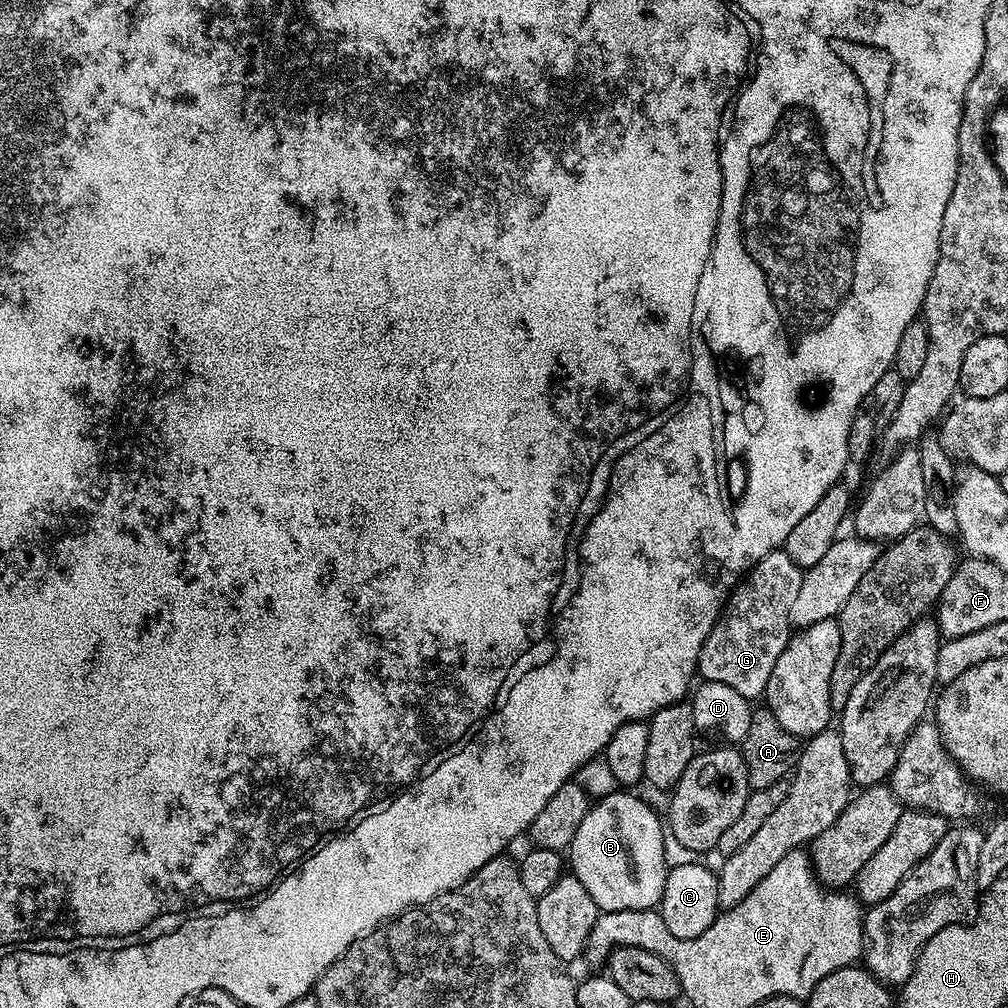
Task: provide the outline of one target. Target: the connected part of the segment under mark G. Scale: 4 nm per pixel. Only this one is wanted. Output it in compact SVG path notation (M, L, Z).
M783 549L771 551L755 564L744 580L733 589L724 605L724 611L716 620L714 627L711 628L711 632L699 652L697 673L703 681L727 684L749 700L763 697L774 665L792 637L790 610L793 609L794 601L798 598L803 573L803 569L795 566Z

